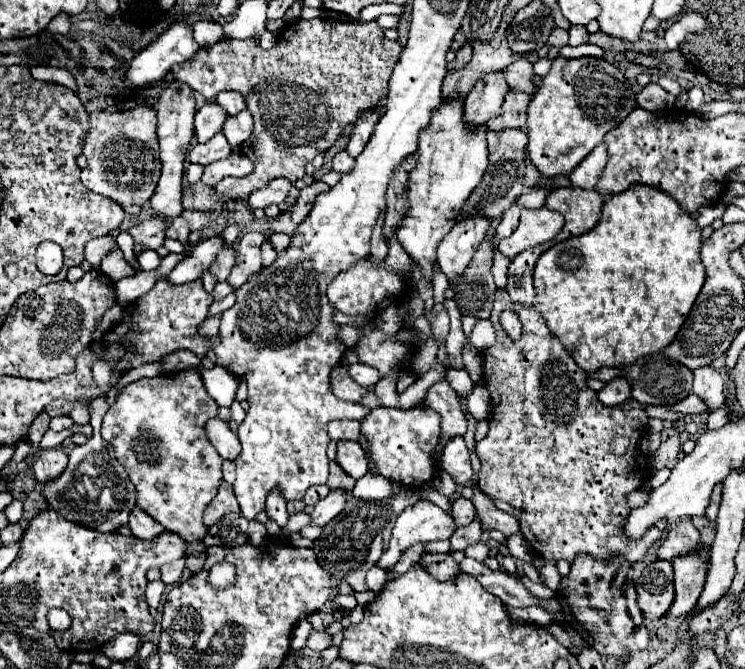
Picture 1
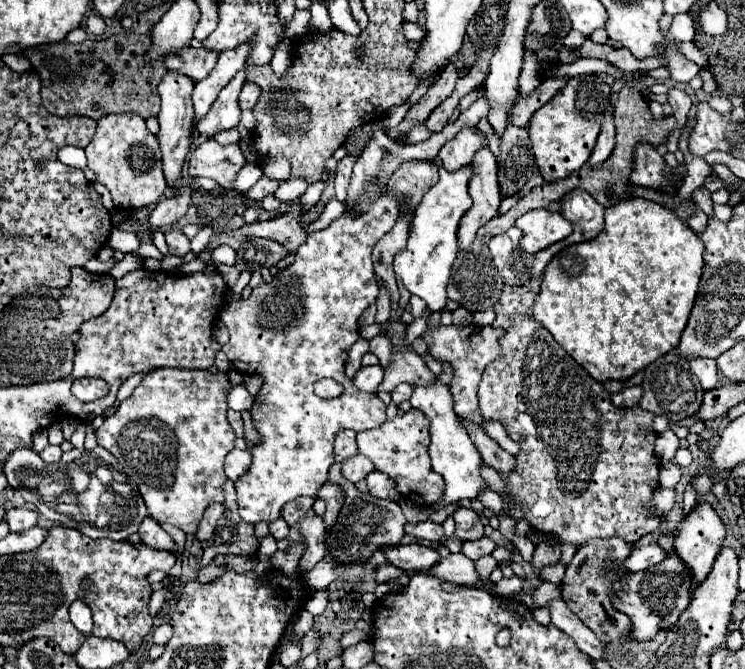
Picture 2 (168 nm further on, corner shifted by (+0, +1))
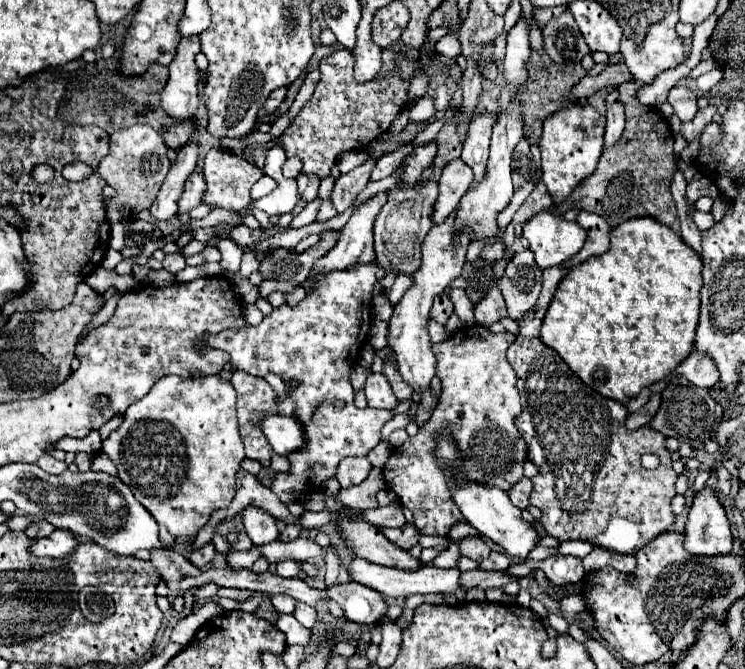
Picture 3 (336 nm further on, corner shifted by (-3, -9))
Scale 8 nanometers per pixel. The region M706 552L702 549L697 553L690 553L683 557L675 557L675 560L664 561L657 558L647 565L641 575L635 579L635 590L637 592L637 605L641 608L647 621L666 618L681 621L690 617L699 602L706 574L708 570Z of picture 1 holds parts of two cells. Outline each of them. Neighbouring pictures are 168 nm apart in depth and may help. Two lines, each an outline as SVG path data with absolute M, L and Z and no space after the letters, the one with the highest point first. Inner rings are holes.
M703 549L697 553L675 557L672 561L675 593L664 618L681 621L690 617L706 581L708 560L709 557Z
M657 558L635 579L637 605L647 621L664 617L674 598L674 570L671 561Z

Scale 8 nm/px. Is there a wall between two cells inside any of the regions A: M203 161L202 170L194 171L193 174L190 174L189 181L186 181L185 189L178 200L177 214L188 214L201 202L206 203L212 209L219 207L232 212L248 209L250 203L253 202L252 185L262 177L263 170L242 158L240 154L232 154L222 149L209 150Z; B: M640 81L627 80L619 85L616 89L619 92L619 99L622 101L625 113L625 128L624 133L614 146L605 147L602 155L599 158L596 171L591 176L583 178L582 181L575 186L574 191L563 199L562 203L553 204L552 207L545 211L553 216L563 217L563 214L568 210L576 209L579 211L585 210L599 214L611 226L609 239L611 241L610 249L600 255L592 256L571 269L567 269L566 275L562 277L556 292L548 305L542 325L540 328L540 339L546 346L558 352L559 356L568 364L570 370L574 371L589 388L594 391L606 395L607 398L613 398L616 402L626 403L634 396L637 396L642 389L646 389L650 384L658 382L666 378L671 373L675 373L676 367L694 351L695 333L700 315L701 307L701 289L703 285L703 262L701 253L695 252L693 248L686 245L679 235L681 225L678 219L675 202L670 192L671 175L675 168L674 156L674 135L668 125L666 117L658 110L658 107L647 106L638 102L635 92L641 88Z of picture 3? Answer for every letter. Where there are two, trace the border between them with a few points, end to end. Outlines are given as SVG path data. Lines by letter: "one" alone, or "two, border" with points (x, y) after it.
A: two, border (200, 170), (205, 182), (202, 201)
B: two, border (611, 229), (630, 217), (648, 215), (668, 225), (678, 233)

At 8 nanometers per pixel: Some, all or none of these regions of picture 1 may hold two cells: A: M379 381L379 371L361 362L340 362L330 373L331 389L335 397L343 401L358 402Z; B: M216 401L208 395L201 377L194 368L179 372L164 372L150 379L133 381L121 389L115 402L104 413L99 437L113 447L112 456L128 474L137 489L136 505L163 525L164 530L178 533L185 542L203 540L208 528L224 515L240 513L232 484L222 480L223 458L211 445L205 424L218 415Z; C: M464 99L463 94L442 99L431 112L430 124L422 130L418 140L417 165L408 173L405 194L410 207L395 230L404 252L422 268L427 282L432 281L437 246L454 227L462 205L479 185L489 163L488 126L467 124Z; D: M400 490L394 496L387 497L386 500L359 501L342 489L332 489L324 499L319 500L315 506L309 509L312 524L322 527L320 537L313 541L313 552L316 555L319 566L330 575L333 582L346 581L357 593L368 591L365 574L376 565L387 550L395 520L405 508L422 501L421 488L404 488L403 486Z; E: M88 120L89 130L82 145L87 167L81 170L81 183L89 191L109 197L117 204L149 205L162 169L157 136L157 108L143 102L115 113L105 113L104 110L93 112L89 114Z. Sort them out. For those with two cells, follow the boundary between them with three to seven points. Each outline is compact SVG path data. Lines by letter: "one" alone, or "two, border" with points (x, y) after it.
A: two, border (348, 364), (348, 375), (366, 390)
B: two, border (221, 479), (216, 493), (202, 514), (202, 522), (207, 528)
C: one
D: two, border (349, 495), (338, 514), (322, 528)
E: one

